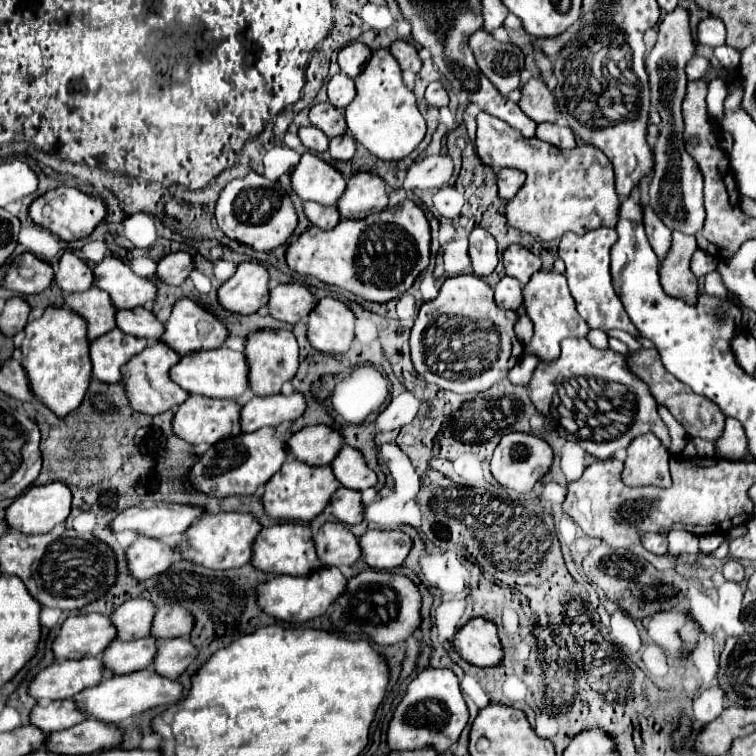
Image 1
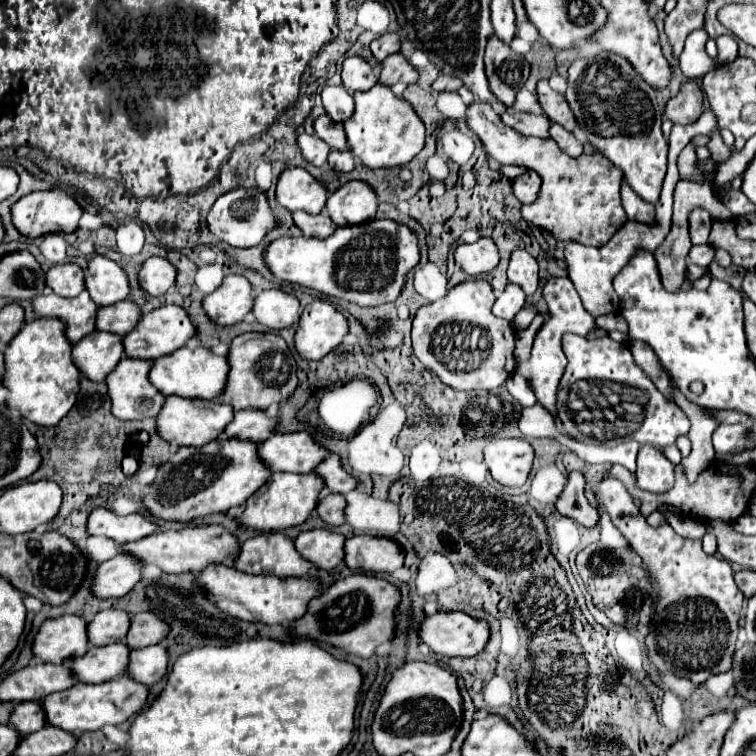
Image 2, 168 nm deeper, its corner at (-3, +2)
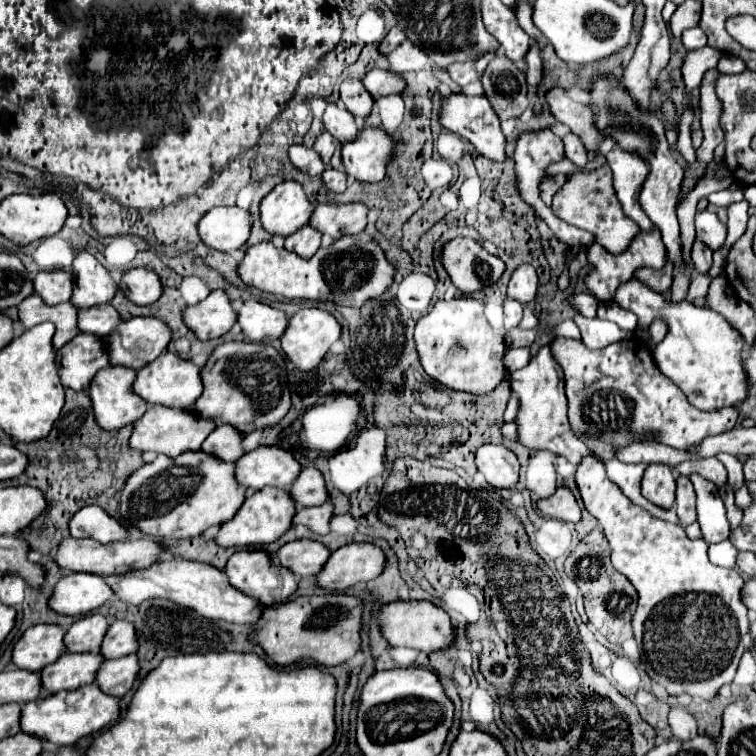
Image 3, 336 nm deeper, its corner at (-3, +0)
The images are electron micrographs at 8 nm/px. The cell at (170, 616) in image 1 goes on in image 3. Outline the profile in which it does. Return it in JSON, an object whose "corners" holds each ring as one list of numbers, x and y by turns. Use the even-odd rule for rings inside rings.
{"corners":[[113,621,101,645,101,655,105,659,119,659,137,653,137,649,139,649,139,639,135,627,129,621]]}

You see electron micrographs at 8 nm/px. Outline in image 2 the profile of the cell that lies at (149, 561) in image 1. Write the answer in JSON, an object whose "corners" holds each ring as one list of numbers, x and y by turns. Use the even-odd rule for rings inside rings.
{"corners":[[123,553,105,563,95,571,95,577,89,585,91,595,97,599,111,599,127,595,133,585,141,579,141,565,135,557]]}

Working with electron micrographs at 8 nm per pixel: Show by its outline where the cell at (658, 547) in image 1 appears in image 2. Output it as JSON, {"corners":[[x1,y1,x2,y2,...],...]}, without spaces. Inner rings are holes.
{"corners":[[605,477,597,483,595,495,601,499,601,507,627,539,633,553,641,557,645,571,659,591,649,621,651,629,645,637,647,655,657,671,661,675,669,673,689,679,695,687,717,673,729,671,745,599,741,591,737,591,729,561,707,555,701,547,701,539,683,539,667,523,651,527,619,479]]}

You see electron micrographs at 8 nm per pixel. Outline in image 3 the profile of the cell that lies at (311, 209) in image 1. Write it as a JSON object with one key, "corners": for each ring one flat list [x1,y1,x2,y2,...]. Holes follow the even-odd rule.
{"corners":[[303,225,301,229,297,229,293,235,285,239,285,249,295,251,301,257,315,255,319,245,321,245,321,233,311,225]]}

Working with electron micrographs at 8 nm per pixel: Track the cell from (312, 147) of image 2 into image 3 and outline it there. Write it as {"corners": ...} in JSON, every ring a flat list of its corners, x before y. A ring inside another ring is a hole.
{"corners":[[291,145,289,159,299,171,303,171,307,175,321,175,325,169,319,153,315,153,315,149,309,149,305,145]]}

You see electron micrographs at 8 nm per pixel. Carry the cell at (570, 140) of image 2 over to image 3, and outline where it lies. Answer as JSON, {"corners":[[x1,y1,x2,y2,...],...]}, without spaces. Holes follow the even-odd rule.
{"corners":[[567,133,563,137,563,143,565,143,565,157,573,161,577,167,585,167,589,157,587,157,587,149,581,145,581,139,577,139,573,133]]}

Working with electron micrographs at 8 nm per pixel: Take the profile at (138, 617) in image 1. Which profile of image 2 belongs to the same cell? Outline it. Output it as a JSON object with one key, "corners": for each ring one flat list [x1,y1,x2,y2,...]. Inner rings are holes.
{"corners":[[107,609,99,611,91,623,87,623,87,639,91,645,111,645,125,639,131,617,125,611]]}

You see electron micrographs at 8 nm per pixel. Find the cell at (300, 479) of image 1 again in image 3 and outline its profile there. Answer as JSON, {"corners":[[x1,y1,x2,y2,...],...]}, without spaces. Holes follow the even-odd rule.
{"corners":[[263,487,245,499,245,503,231,521,221,525,215,541,221,547,263,547,267,543,277,541,283,533,291,529,295,513,297,505,289,491,283,491,279,487]]}

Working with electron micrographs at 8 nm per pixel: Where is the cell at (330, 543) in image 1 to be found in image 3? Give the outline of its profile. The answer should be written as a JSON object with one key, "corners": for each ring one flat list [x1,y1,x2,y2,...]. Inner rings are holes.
{"corners":[[295,539,285,543,277,555,281,565,291,569,297,577,309,577,323,569,331,549,315,539]]}

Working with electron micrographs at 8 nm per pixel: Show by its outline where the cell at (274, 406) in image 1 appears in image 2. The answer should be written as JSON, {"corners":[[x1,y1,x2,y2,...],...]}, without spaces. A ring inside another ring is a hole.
{"corners":[[237,411,233,421,225,427,223,435,229,439,241,439,251,443,263,443,275,429,277,419,269,419,265,411]]}

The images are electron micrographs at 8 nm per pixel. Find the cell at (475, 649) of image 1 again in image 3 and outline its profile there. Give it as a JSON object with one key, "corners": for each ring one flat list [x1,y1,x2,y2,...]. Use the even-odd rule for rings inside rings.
{"corners":[[395,601,381,609,381,635,391,647,413,647,419,651,439,651,455,643,455,627,449,615,429,601]]}

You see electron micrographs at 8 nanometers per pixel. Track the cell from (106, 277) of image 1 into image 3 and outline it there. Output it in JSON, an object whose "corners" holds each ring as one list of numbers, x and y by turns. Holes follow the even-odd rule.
{"corners":[[79,251,73,263,75,287,71,303,79,309,89,309,101,303,109,303,117,293,117,283,109,275,109,271,97,261,95,255,87,251]]}

